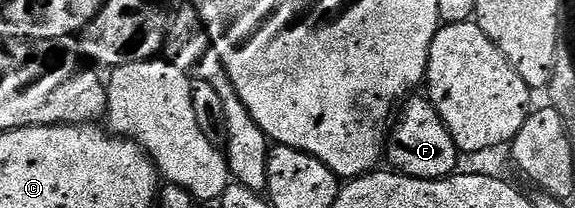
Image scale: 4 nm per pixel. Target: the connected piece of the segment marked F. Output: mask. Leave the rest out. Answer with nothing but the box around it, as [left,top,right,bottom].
[385,95,461,181]

